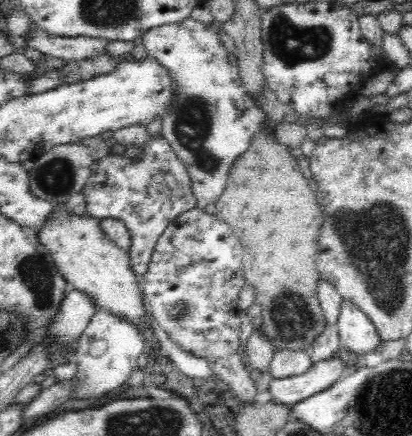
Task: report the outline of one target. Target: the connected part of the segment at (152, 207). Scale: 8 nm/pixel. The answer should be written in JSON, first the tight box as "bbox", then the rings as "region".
{"bbox":[82,136,196,283],"region":[[[148,136],[144,155],[139,161],[110,152],[98,161],[93,161],[90,179],[82,190],[86,195],[86,213],[99,221],[121,220],[127,226],[132,233],[129,250],[131,267],[139,283],[145,275],[159,234],[175,216],[196,206],[190,182],[184,164],[176,158],[162,136],[159,139]]]}

